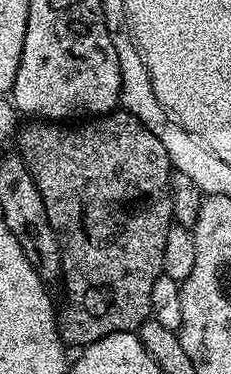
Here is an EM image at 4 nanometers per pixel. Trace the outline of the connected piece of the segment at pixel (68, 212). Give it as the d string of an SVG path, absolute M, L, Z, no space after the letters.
M115 111L103 113L101 117L83 120L81 123L51 123L41 119L31 120L30 125L26 125L17 130L16 146L17 152L26 167L29 169L36 187L40 191L40 199L44 199L44 211L48 211L48 223L58 236L58 242L62 248L62 275L61 284L66 284L66 310L57 314L58 334L62 336L63 342L67 346L85 347L96 339L104 339L104 335L113 333L129 333L137 331L143 323L151 316L150 304L152 303L152 287L156 279L163 274L162 264L164 263L165 239L174 221L174 199L171 194L170 179L172 166L168 159L168 151L140 123L134 116L125 111Z

